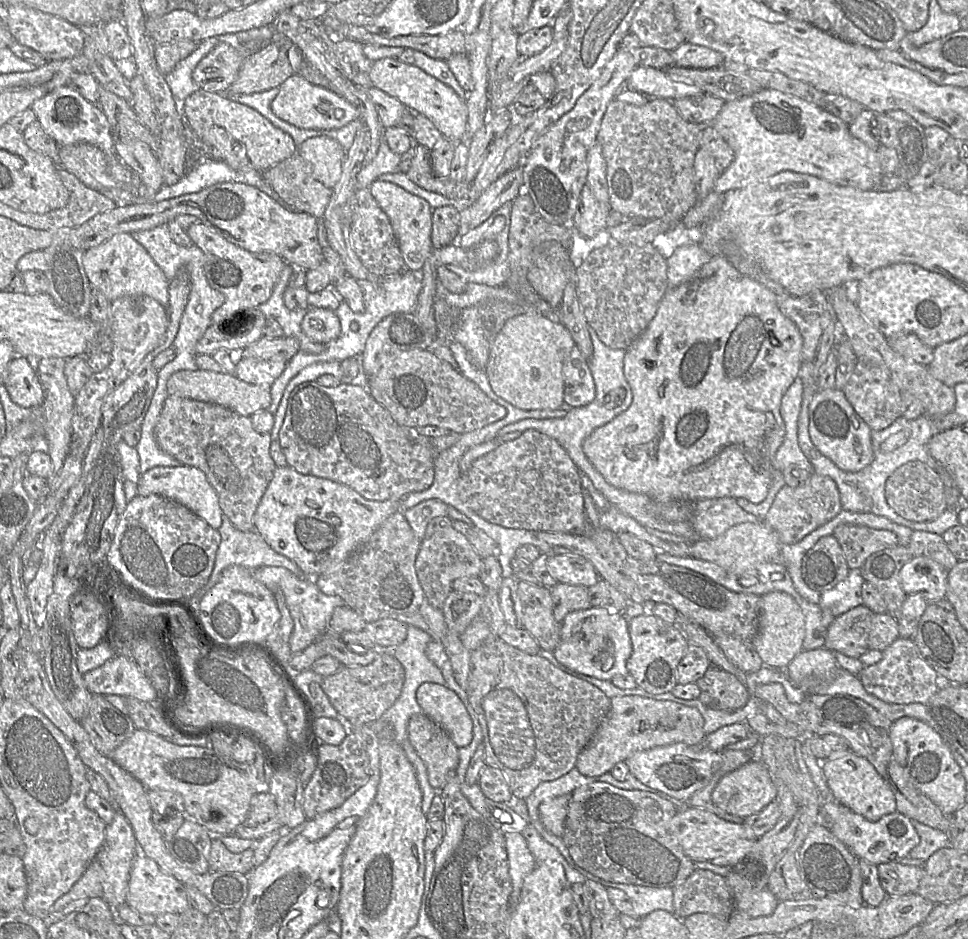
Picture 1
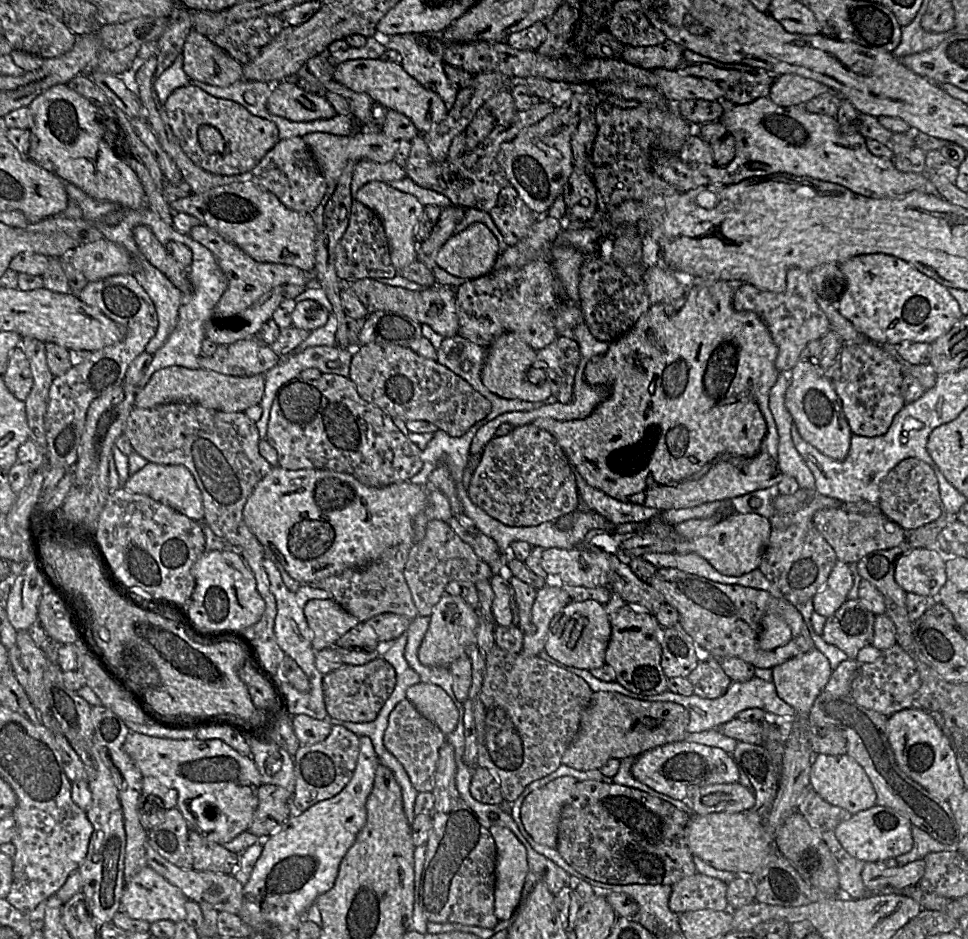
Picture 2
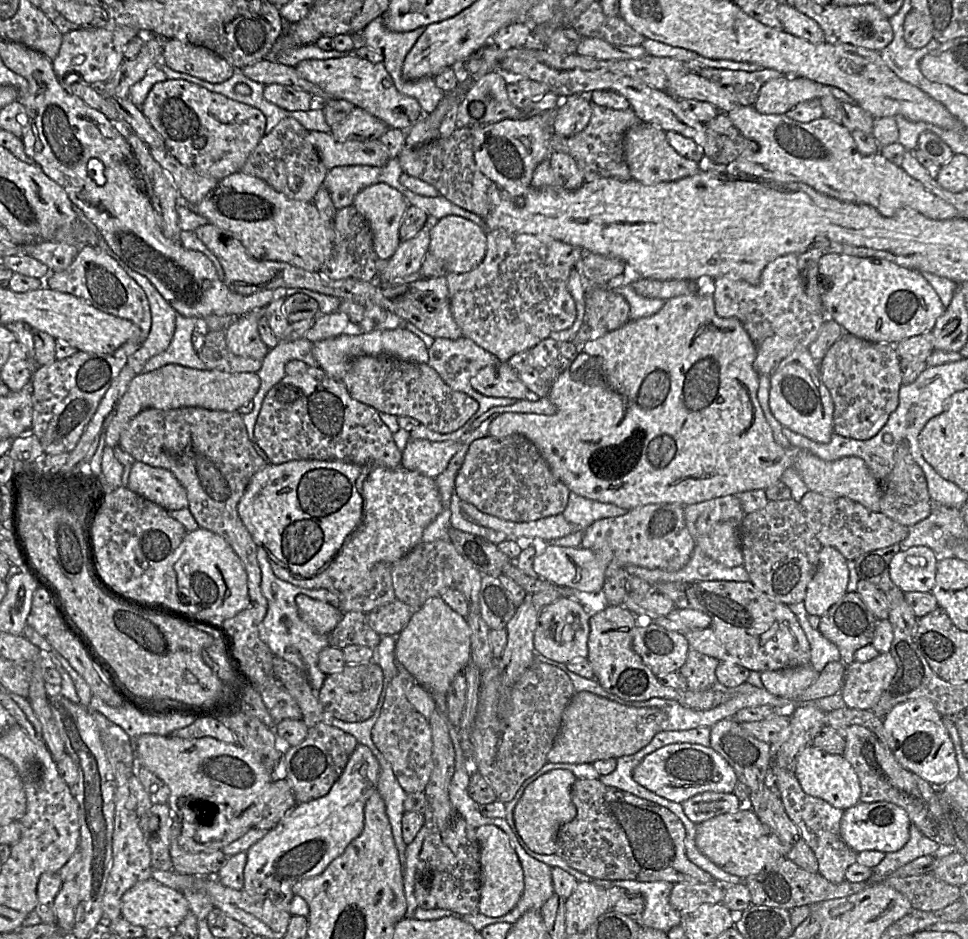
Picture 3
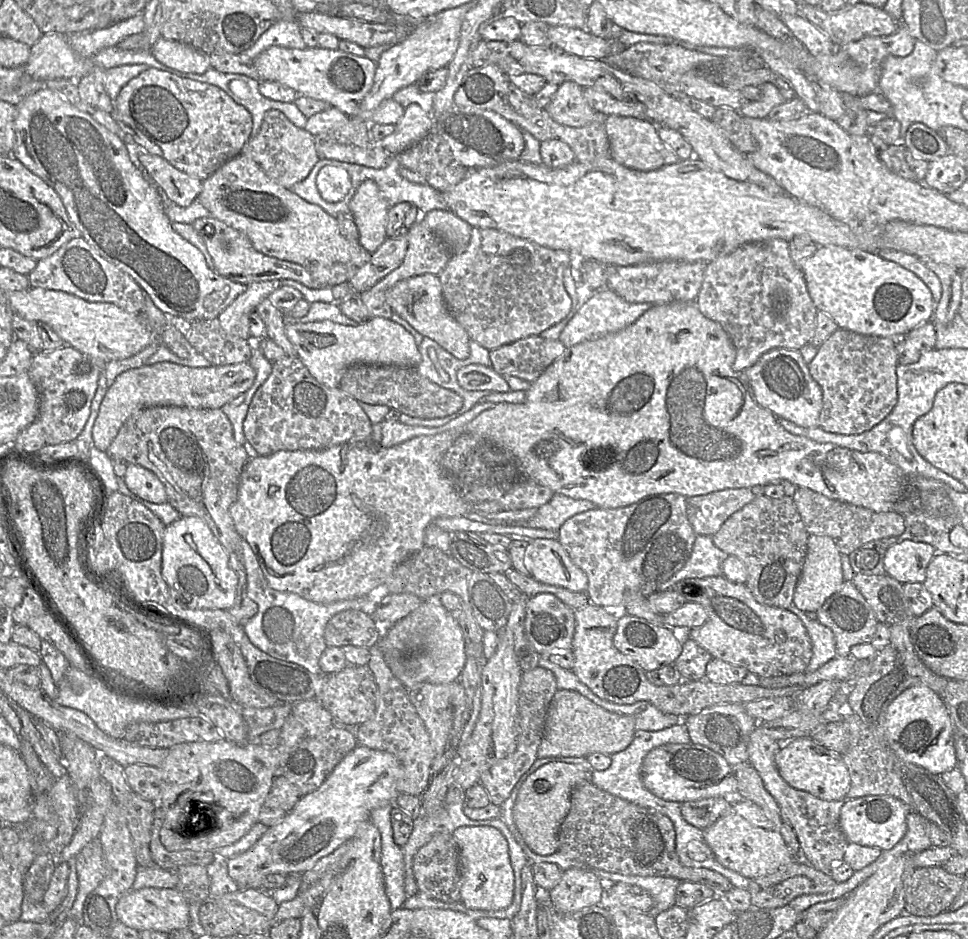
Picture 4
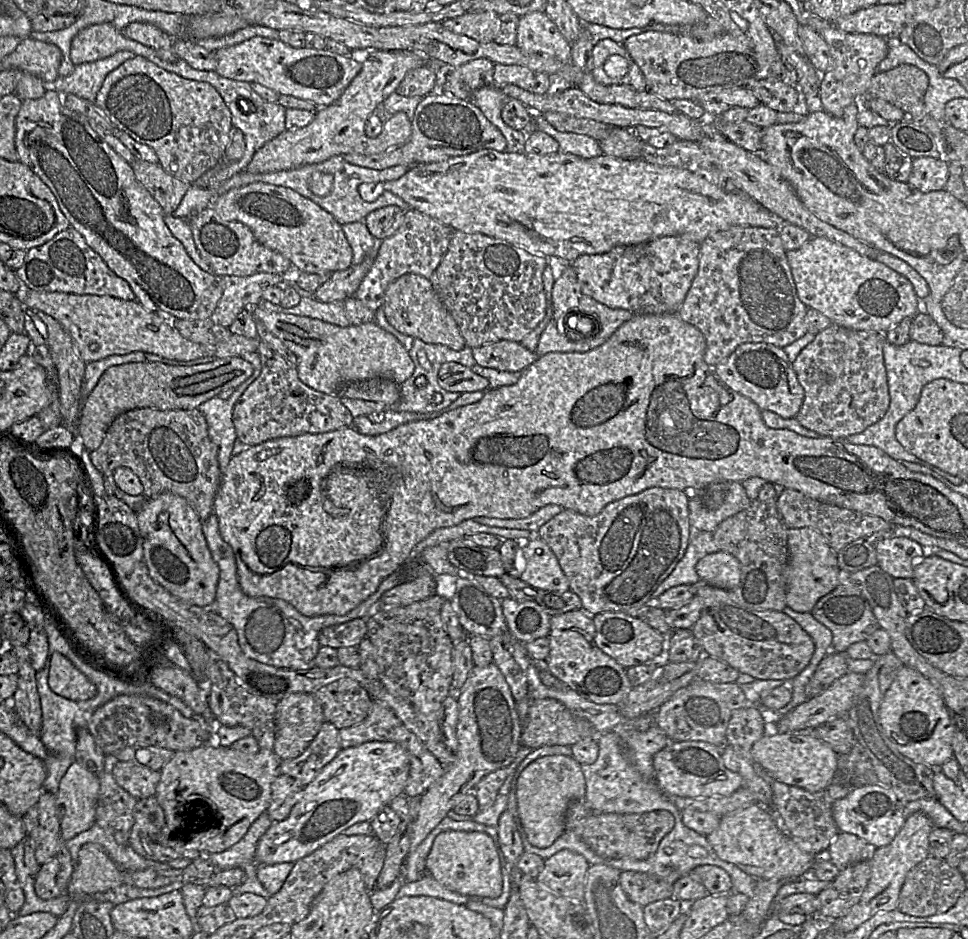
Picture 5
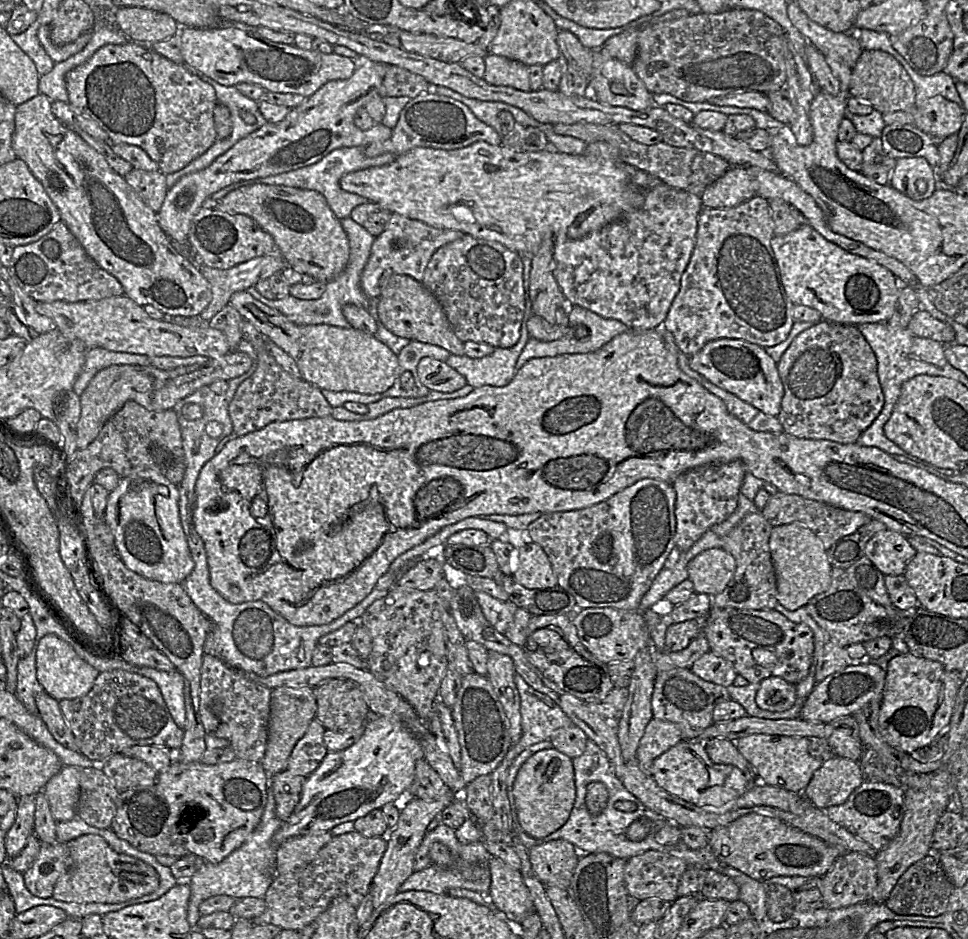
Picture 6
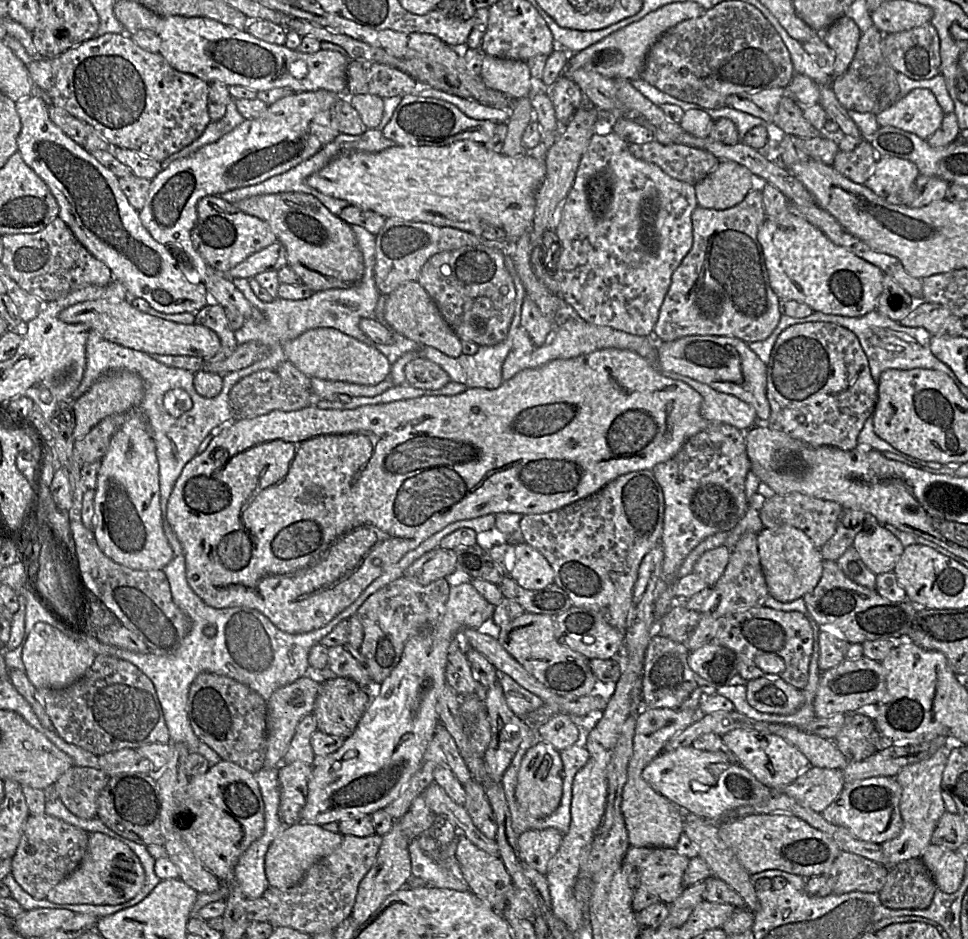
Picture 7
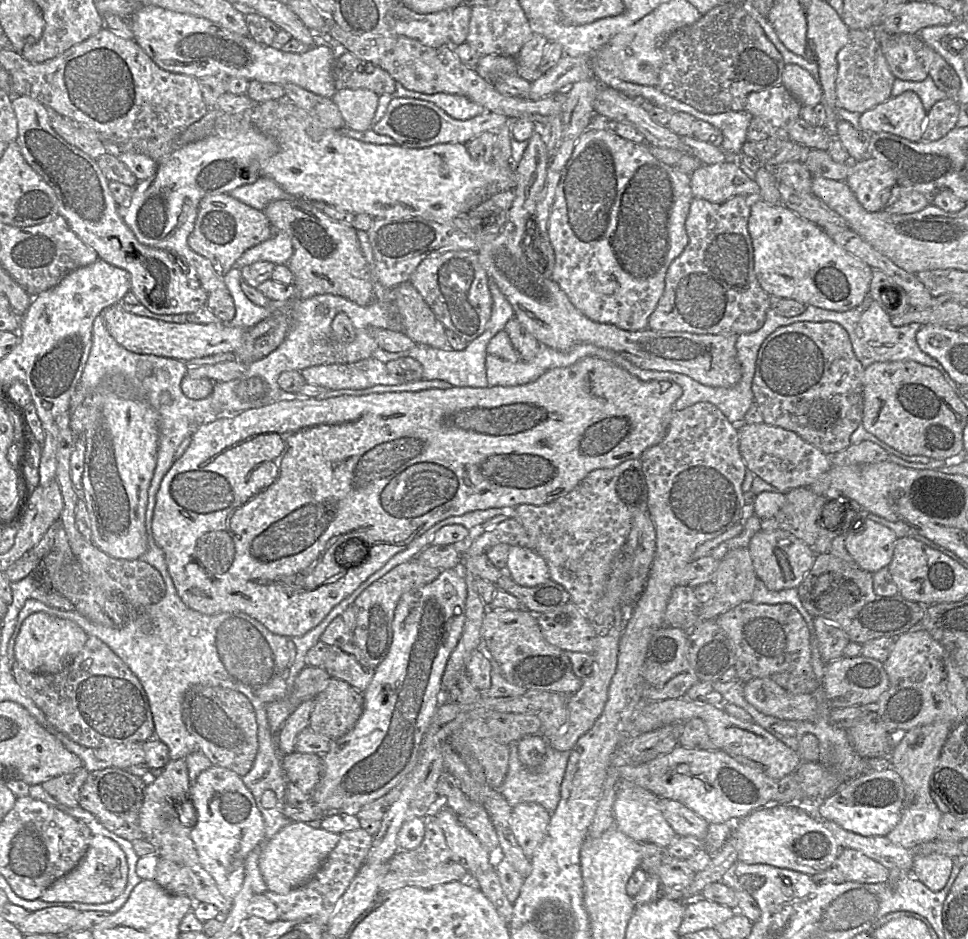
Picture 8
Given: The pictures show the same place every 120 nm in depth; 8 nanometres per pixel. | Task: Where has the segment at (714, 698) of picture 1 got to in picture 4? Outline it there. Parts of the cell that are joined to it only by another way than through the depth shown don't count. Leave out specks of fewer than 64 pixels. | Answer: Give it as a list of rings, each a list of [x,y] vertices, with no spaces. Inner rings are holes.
[[[688,637],[683,641],[681,654],[673,666],[683,681],[698,681],[705,679],[706,666],[711,659],[708,651]]]

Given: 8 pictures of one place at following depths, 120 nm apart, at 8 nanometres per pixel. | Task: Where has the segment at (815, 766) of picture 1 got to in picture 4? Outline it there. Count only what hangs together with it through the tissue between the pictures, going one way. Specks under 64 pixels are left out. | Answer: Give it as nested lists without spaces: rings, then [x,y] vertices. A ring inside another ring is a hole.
[[[889,795],[845,799],[840,810],[840,827],[848,842],[889,850],[904,837],[909,812],[910,808],[904,802]]]

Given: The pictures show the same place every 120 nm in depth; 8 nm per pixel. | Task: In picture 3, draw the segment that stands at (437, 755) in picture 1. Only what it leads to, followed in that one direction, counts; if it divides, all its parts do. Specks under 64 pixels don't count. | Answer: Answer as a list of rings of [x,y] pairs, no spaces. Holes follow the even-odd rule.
[[[397,674],[389,683],[379,718],[371,737],[376,748],[390,763],[404,791],[408,794],[424,792],[432,768],[432,732],[428,720],[409,702],[406,681]]]

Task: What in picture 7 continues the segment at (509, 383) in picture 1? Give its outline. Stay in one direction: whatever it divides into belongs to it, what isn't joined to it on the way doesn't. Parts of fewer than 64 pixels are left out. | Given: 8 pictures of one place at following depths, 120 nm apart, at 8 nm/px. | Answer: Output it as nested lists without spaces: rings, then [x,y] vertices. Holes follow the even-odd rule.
[[[424,357],[408,362],[404,372],[406,383],[415,388],[435,390],[451,381],[447,372],[435,362]]]

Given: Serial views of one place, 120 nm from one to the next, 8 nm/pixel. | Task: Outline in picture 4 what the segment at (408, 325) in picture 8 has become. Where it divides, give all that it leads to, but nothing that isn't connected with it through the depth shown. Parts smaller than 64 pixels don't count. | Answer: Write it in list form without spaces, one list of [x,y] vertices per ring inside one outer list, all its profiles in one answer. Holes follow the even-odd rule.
[[[424,274],[397,282],[387,291],[386,302],[394,314],[405,320],[423,337],[437,342],[457,359],[468,357],[470,337],[447,310],[437,275]]]

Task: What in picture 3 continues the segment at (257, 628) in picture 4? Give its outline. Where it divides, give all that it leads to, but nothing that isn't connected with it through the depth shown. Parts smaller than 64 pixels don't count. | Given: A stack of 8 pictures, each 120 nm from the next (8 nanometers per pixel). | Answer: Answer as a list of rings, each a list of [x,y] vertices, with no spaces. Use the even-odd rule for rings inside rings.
[[[262,547],[257,550],[257,560],[261,569],[261,590],[268,602],[268,610],[259,627],[259,636],[273,654],[296,666],[317,693],[326,675],[318,668],[318,655],[329,645],[328,635],[320,634],[305,623],[298,614],[296,597],[299,594],[339,607],[339,595],[327,589],[305,589],[277,578]]]

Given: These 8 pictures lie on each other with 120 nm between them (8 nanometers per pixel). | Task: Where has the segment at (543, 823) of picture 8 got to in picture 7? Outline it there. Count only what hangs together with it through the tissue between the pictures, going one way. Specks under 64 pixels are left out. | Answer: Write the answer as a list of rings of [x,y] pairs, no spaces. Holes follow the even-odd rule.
[[[556,828],[528,829],[518,835],[522,862],[545,875],[549,861],[560,848],[563,834]]]

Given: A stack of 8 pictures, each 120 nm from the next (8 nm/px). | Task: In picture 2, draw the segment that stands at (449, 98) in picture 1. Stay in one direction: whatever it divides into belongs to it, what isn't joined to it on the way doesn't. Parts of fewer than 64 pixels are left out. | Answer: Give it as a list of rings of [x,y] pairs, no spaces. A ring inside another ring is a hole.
[[[354,59],[335,62],[333,79],[349,89],[368,94],[379,106],[407,116],[420,134],[445,119],[449,108],[435,92],[423,87],[400,64],[380,59]]]

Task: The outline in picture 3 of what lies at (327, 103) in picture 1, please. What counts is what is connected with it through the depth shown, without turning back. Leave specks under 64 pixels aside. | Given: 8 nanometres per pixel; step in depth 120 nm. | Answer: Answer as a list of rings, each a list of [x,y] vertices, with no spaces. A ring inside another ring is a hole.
[[[281,84],[266,85],[263,95],[269,102],[288,111],[308,111],[320,103],[306,91]]]

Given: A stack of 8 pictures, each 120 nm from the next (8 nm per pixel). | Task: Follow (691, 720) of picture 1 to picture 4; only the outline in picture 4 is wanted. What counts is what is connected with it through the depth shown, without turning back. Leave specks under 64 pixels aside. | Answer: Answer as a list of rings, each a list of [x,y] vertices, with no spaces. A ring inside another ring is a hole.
[[[557,690],[547,710],[537,757],[587,757],[596,752],[612,755],[626,749],[635,732],[633,716],[609,712],[576,691]]]

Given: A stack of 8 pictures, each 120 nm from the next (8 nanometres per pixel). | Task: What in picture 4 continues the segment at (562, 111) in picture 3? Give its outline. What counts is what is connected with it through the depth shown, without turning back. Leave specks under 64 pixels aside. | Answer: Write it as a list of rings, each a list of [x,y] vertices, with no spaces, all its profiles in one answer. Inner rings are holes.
[[[566,81],[558,85],[549,104],[544,108],[558,124],[568,127],[585,127],[595,121],[604,120],[602,113],[595,111],[578,84]]]

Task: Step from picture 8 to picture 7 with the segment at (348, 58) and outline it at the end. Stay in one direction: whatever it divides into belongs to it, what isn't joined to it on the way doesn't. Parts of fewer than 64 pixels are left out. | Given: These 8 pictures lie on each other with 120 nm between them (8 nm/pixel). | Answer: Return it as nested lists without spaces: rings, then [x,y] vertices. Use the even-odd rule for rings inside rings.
[[[350,60],[346,95],[373,94],[383,98],[412,95],[417,81],[388,65],[366,60]]]

